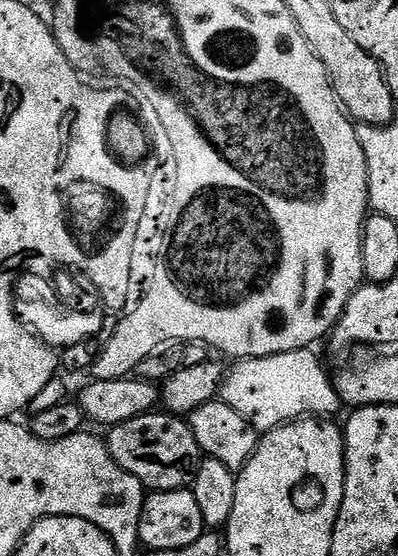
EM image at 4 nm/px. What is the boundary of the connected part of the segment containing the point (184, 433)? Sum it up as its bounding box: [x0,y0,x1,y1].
[106,412,202,491]

